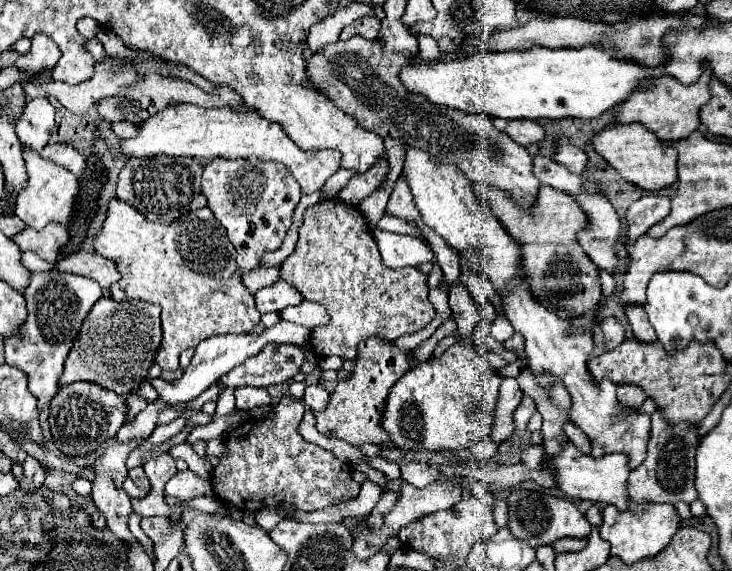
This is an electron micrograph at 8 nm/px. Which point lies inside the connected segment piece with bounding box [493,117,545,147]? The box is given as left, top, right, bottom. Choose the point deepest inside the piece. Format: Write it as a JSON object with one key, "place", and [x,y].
{"place":[524,131]}

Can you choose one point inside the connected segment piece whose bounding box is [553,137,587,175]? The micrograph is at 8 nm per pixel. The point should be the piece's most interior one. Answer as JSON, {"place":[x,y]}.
{"place":[573,158]}

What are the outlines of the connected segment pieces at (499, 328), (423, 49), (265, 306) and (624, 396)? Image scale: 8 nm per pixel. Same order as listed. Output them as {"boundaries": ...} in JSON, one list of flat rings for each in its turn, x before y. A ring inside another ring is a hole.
{"boundaries":[[[497,315,497,319,493,321,493,327,491,327,491,333,493,333,493,337,495,337,497,341,505,341,507,335,513,335,515,331,513,331,511,323,509,323,505,317]],[[419,35,417,41,419,41,419,55,423,61,439,61,441,59,443,51,437,47,437,41,433,37]],[[277,281,271,287,259,289,255,293,255,301,257,301,257,309,261,313,271,313,271,311,281,311,287,305,299,305,303,301,303,297,289,283]],[[617,385,617,397,619,397,621,405,625,405,629,409,643,405,643,401,647,399,645,389,639,389,637,385]]]}

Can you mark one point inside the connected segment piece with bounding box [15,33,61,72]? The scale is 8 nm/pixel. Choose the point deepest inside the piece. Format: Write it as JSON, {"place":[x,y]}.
{"place":[44,53]}

